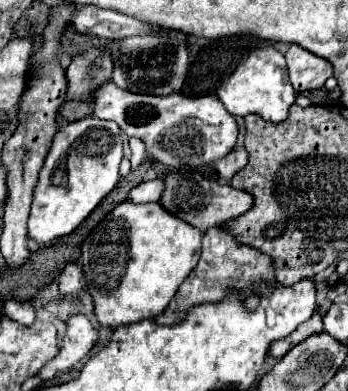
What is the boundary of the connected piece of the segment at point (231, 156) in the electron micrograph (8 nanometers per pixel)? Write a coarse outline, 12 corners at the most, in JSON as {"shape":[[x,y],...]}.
{"shape":[[231,150],[215,168],[231,180],[247,164],[247,150]]}

